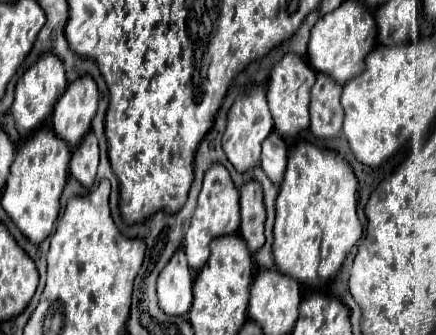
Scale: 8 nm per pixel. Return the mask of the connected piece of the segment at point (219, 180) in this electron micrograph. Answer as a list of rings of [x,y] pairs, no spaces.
[[[216,163],[204,175],[204,185],[202,185],[202,191],[200,191],[200,197],[198,197],[198,205],[196,205],[194,215],[192,215],[192,223],[186,231],[184,251],[186,251],[186,257],[188,257],[188,265],[194,271],[200,271],[204,267],[208,255],[210,255],[210,251],[208,251],[210,241],[216,239],[216,237],[222,237],[222,235],[232,235],[232,233],[238,231],[238,227],[240,227],[238,189],[232,183],[228,171],[220,163]]]

